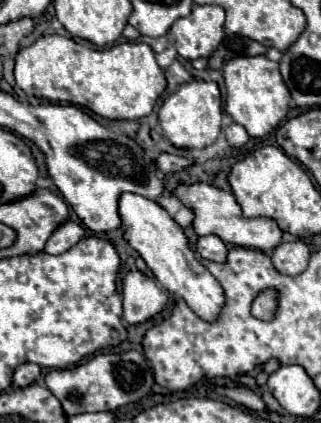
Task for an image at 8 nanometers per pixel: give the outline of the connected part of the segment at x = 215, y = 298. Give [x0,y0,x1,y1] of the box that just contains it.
[120,192,226,322]

